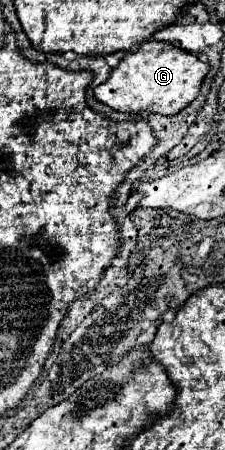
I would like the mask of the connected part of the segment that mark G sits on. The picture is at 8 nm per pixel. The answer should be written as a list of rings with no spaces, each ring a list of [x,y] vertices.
[[[145,41],[121,59],[109,79],[95,87],[93,95],[97,101],[123,113],[149,111],[159,115],[175,115],[197,97],[207,71],[209,63],[199,61],[197,55],[183,51],[181,47],[163,41]]]

